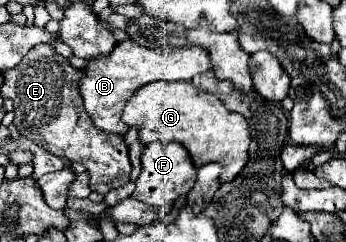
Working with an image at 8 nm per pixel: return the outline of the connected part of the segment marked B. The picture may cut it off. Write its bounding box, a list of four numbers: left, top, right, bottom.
[80,40,212,136]

